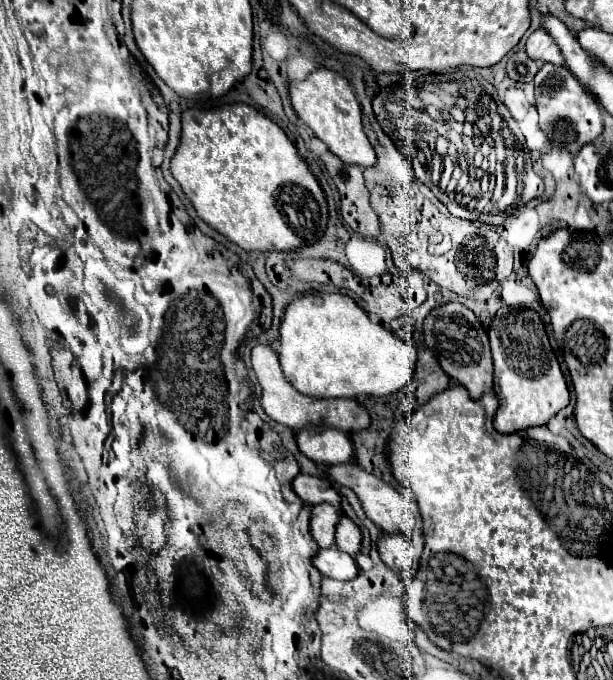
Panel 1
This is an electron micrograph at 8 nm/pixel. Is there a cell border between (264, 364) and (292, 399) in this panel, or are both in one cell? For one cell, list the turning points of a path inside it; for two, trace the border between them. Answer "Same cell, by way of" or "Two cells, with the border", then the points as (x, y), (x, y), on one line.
Same cell, by way of (271, 385)

